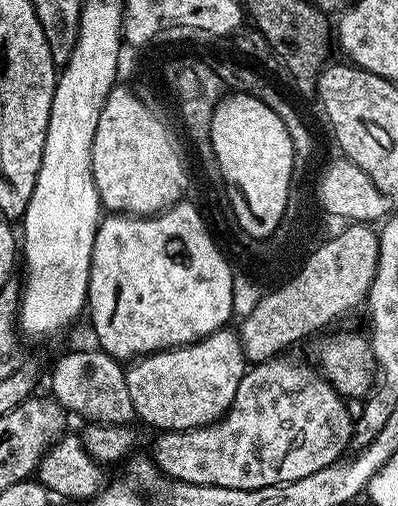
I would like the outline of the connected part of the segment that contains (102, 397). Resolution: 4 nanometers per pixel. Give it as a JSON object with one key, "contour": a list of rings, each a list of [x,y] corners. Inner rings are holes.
{"contour":[[[103,350],[96,352],[68,352],[52,368],[51,395],[68,409],[69,413],[81,412],[88,422],[97,424],[127,424],[136,415],[130,390],[126,390],[125,369]]]}

